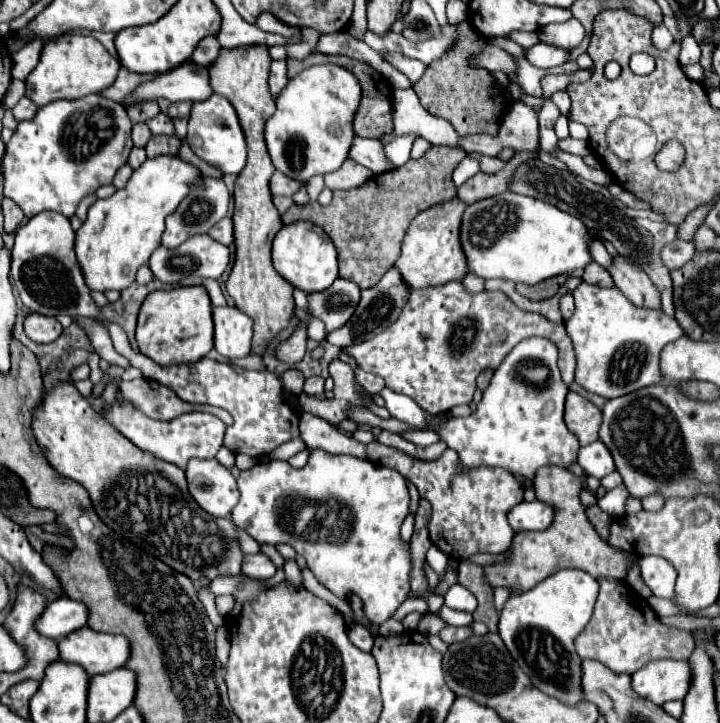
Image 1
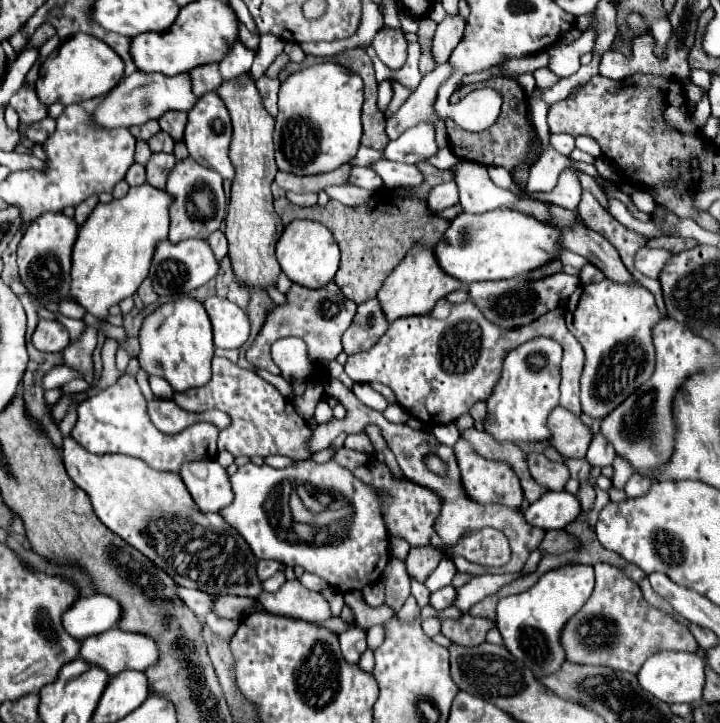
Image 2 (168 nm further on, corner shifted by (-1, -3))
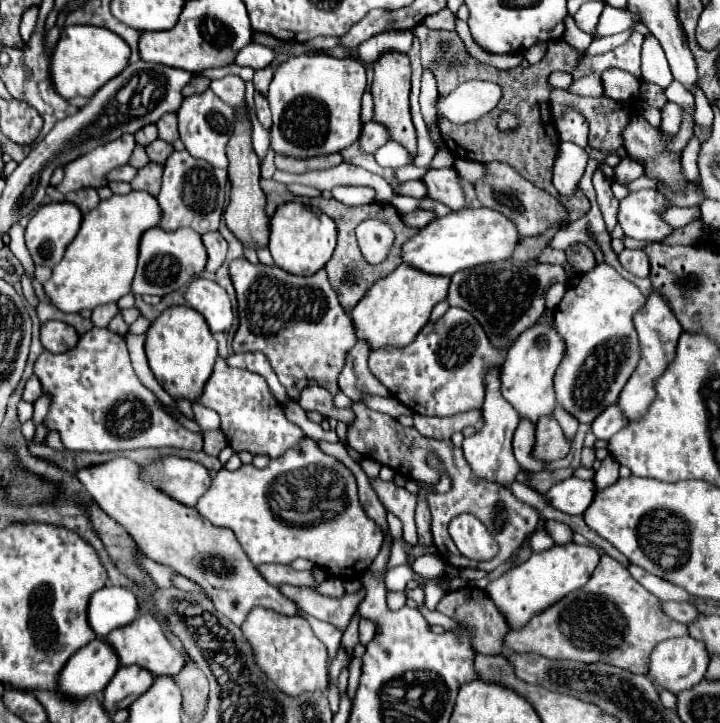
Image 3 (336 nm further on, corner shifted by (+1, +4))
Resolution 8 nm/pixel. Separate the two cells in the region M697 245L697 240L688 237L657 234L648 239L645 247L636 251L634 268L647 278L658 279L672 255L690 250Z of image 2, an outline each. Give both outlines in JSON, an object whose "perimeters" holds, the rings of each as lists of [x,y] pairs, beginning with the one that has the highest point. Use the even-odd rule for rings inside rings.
{"perimeters":[[[[677,235],[652,236],[645,243],[645,247],[651,249],[662,249],[671,252],[672,255],[685,250],[690,250],[698,245],[697,240],[688,237],[678,237]]],[[[643,247],[636,251],[634,268],[647,278],[658,279],[667,260],[670,260],[671,252],[662,249]]]]}

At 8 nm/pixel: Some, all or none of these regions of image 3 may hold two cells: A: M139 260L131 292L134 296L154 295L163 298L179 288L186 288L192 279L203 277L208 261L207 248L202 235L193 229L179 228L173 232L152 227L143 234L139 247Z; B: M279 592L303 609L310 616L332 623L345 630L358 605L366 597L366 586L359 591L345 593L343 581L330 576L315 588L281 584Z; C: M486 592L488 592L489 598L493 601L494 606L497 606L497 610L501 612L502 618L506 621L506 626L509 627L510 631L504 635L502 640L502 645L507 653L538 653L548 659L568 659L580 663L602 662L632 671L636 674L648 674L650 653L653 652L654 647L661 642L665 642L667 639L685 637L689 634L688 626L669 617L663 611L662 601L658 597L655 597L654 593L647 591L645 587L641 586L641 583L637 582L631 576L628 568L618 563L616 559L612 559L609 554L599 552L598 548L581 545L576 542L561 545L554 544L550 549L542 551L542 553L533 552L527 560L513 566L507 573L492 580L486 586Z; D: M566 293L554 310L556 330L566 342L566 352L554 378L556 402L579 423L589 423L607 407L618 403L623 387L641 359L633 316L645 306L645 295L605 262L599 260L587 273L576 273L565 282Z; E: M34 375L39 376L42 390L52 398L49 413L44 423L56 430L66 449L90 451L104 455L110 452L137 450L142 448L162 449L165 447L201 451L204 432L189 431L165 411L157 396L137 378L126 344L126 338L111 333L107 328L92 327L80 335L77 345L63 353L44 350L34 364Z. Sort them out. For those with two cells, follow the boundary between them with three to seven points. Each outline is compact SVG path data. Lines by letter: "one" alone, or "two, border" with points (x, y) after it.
A: one
B: two, border (313, 590), (329, 596), (341, 596), (345, 593)
C: two, border (601, 553), (588, 580), (582, 586), (537, 614), (526, 625), (516, 630), (510, 630)
D: one
E: one

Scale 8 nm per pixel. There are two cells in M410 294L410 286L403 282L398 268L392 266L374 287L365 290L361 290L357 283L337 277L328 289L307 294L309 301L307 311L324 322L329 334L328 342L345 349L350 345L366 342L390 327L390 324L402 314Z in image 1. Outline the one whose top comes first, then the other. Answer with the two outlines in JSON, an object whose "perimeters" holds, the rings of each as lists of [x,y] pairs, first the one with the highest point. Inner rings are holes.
{"perimeters":[[[[392,266],[374,287],[361,290],[361,299],[353,316],[350,317],[349,322],[345,323],[345,326],[342,326],[341,329],[336,329],[329,333],[327,337],[328,342],[341,349],[345,349],[350,345],[372,339],[375,335],[390,327],[390,324],[398,319],[400,314],[402,314],[403,307],[405,307],[410,294],[410,286],[407,286],[406,282],[403,282],[398,268]]],[[[339,276],[328,289],[319,293],[309,293],[307,297],[307,311],[324,322],[329,334],[349,322],[361,299],[361,289],[357,283]]]]}

